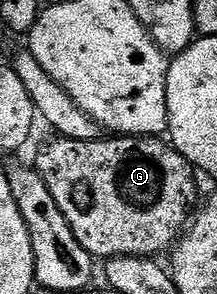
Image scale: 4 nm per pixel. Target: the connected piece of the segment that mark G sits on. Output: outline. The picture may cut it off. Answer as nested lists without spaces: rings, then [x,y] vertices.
[[[103,136],[94,142],[73,142],[69,138],[59,138],[54,141],[55,142],[49,143],[48,146],[40,152],[37,169],[39,175],[45,180],[45,184],[53,196],[53,200],[57,200],[57,208],[61,208],[65,220],[70,224],[73,236],[81,244],[81,248],[85,248],[85,252],[91,254],[92,259],[149,258],[159,256],[162,250],[168,249],[167,251],[170,251],[172,249],[173,243],[180,237],[181,231],[188,221],[187,209],[190,208],[191,201],[195,198],[194,176],[196,177],[192,167],[176,152],[174,146],[155,136]]]

